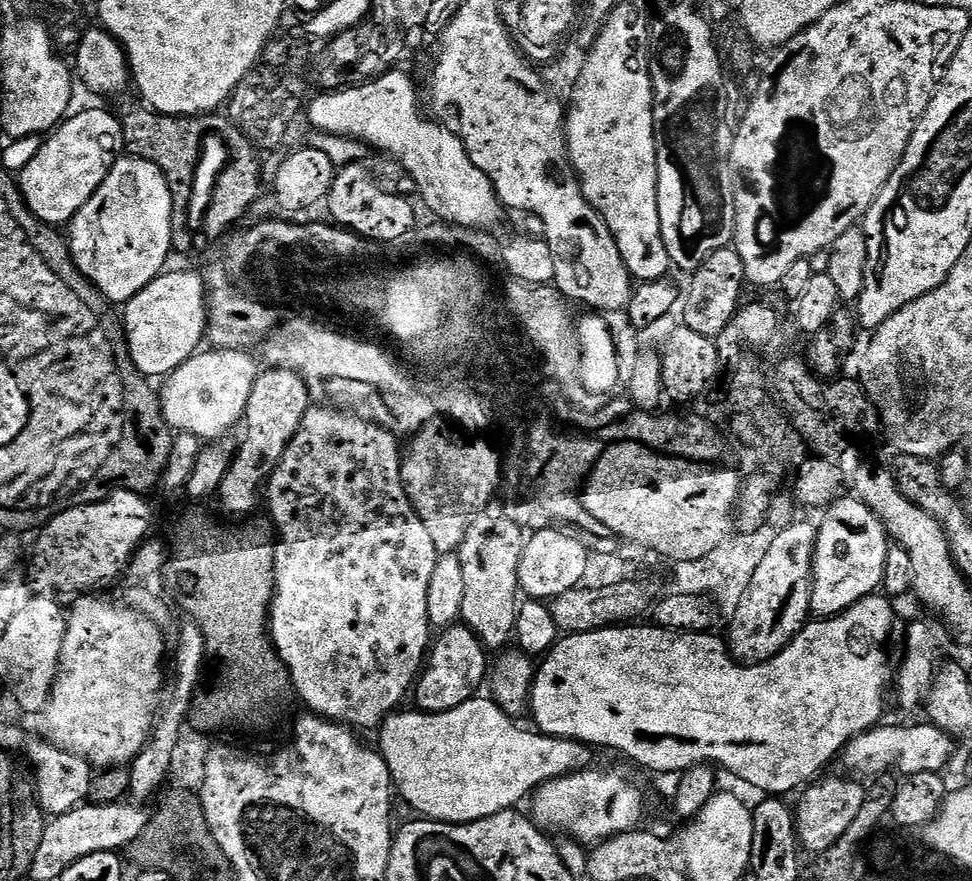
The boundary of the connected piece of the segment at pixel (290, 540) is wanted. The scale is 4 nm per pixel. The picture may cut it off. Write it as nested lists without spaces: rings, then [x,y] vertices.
[[[314,404],[303,415],[299,428],[279,458],[278,466],[266,481],[268,512],[272,515],[271,523],[278,537],[275,541],[276,557],[274,558],[276,597],[272,599],[270,617],[272,645],[276,648],[280,661],[288,667],[299,703],[301,700],[308,707],[305,709],[309,713],[323,716],[326,720],[332,720],[335,724],[343,724],[353,730],[379,729],[384,720],[403,705],[400,703],[403,702],[407,692],[409,695],[413,691],[430,651],[430,636],[428,640],[430,625],[426,610],[426,594],[430,594],[430,577],[434,574],[438,553],[426,526],[422,526],[422,518],[418,518],[406,494],[404,483],[401,480],[402,464],[402,448],[399,448],[395,436],[388,431],[387,427],[370,420],[367,422],[366,419],[356,414],[344,412],[332,406]]]

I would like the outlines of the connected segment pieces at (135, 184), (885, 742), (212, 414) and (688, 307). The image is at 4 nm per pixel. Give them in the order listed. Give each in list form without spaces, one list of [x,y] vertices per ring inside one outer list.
[[[123,158],[111,165],[108,176],[98,186],[98,190],[82,206],[80,213],[70,221],[70,243],[72,257],[90,282],[98,286],[106,299],[111,300],[113,305],[123,306],[129,300],[143,290],[152,280],[165,271],[164,263],[168,255],[173,255],[172,246],[172,199],[170,190],[166,186],[166,178],[159,166],[148,160]]]
[[[929,722],[916,724],[913,728],[884,728],[885,726],[877,726],[871,728],[869,732],[863,732],[860,736],[854,736],[849,744],[844,746],[842,753],[842,761],[849,768],[847,771],[856,778],[875,778],[877,776],[887,776],[892,773],[899,774],[901,777],[907,778],[912,775],[922,774],[923,772],[943,773],[949,767],[948,759],[952,756],[953,737],[944,733],[942,729],[938,729]]]
[[[210,348],[197,351],[163,379],[159,393],[163,417],[175,431],[192,434],[202,442],[223,439],[248,408],[250,390],[260,373],[247,349]]]
[[[729,246],[718,250],[704,260],[704,265],[696,269],[691,280],[688,297],[685,295],[682,300],[683,327],[703,336],[718,337],[722,334],[722,330],[726,330],[726,326],[730,326],[730,322],[742,307],[740,295],[743,294],[744,288],[746,289],[742,258],[736,253],[735,247]]]

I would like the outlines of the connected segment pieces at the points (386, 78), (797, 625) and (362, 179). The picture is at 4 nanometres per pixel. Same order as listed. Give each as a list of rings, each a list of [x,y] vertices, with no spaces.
[[[388,70],[383,74],[369,79],[367,82],[357,83],[355,86],[344,86],[335,91],[321,91],[321,96],[316,96],[307,101],[306,116],[316,130],[321,133],[332,133],[336,136],[355,137],[364,141],[369,149],[380,152],[389,152],[406,171],[412,175],[424,204],[433,212],[433,217],[449,224],[472,229],[492,230],[500,220],[502,205],[496,199],[496,190],[492,187],[490,178],[470,162],[470,158],[464,149],[464,143],[460,141],[459,135],[432,120],[427,120],[420,113],[420,100],[416,97],[416,88],[412,80],[404,72]]]
[[[796,520],[772,536],[770,550],[766,550],[758,570],[754,570],[754,578],[750,578],[750,586],[746,586],[746,594],[742,594],[742,602],[738,602],[736,612],[730,618],[729,624],[732,625],[726,631],[728,650],[735,660],[742,664],[766,662],[779,654],[803,630],[805,624],[809,623],[812,616],[812,567],[817,538],[817,525],[808,520]]]
[[[363,163],[341,167],[328,186],[326,206],[341,229],[351,229],[357,236],[389,244],[394,238],[415,229],[418,224],[412,204],[396,192],[384,192],[380,184],[364,169]]]

